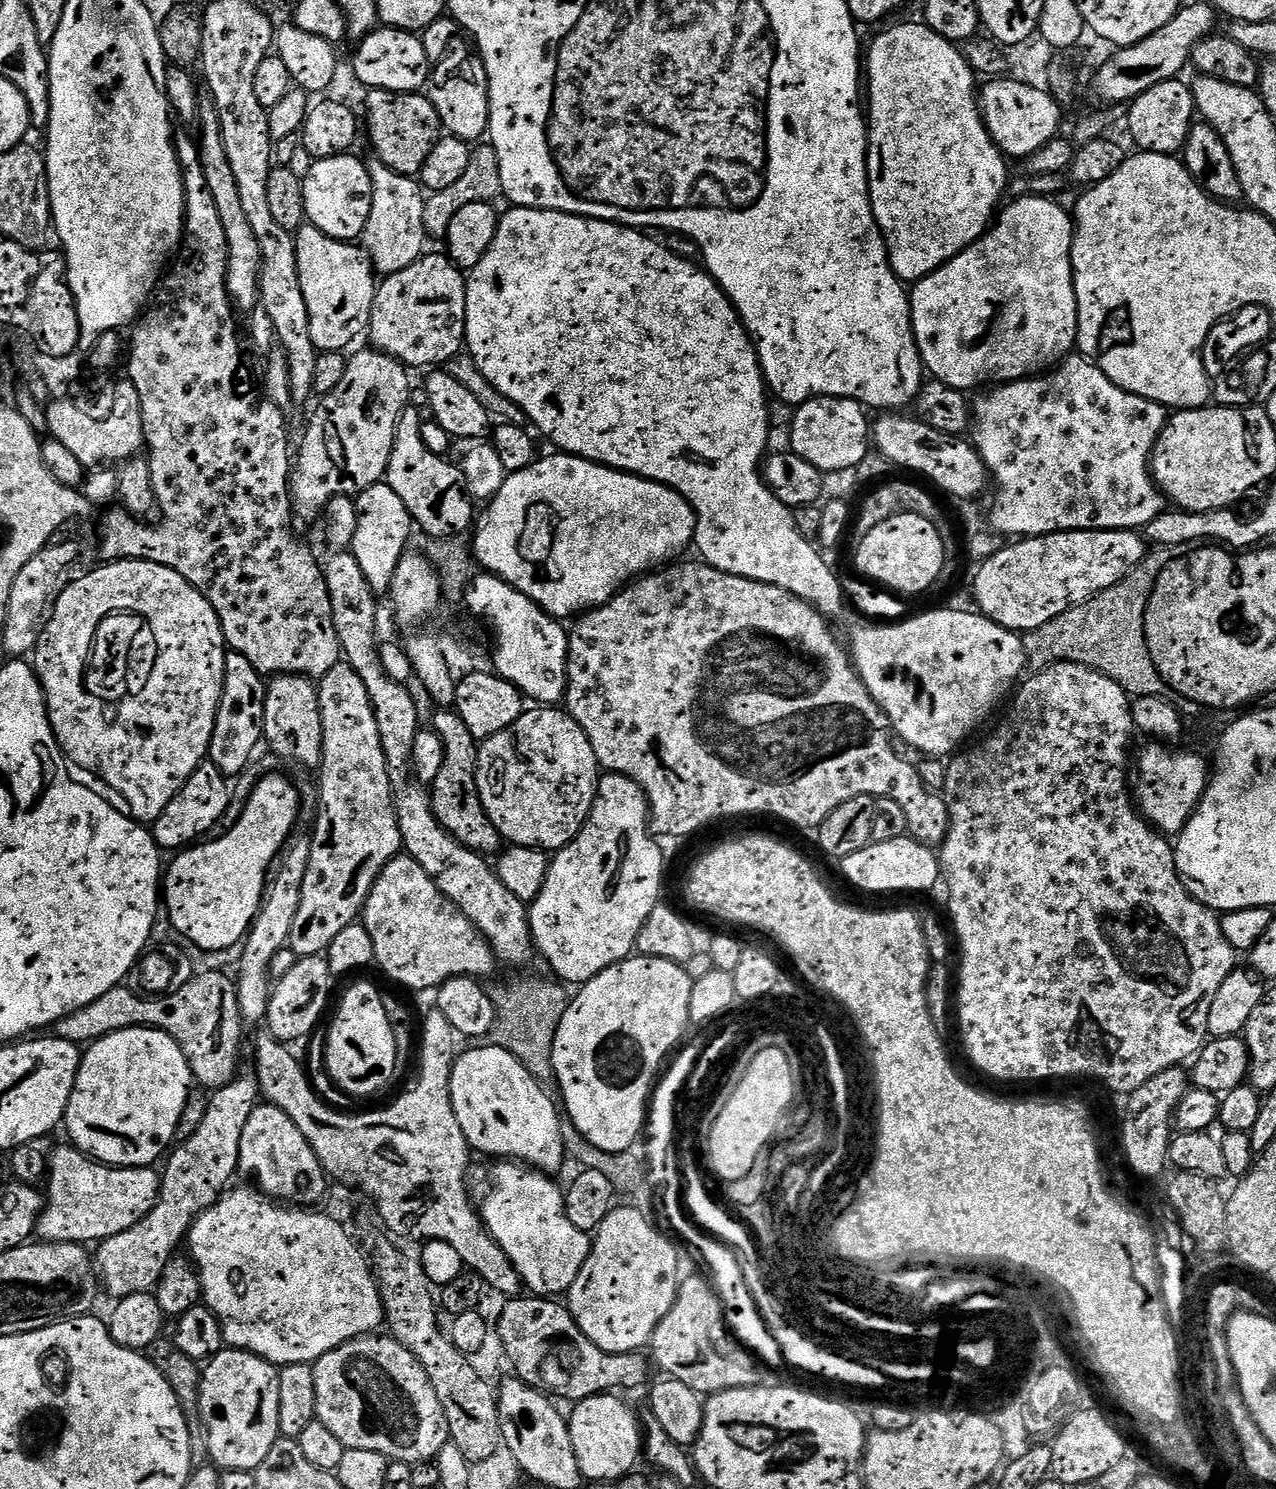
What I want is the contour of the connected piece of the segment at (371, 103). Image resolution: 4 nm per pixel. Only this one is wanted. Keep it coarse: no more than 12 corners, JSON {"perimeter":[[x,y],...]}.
{"perimeter":[[373,88],[366,136],[375,159],[419,177],[442,135],[420,92]]}

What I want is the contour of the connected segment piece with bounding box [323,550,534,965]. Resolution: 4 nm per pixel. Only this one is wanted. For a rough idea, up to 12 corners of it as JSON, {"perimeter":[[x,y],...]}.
{"perimeter":[[323,565],[343,659],[378,722],[403,851],[497,961],[534,957],[529,905],[438,822],[413,779],[422,717],[380,661],[377,593]]}

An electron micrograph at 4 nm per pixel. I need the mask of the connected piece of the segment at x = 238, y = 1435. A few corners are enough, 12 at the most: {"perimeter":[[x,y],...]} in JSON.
{"perimeter":[[206,1306],[174,1342],[205,1362],[200,1413],[220,1470],[255,1473],[278,1426],[277,1365],[226,1347]]}

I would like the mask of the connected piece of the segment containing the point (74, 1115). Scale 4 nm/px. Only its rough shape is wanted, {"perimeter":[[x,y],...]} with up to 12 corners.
{"perimeter":[[161,1028],[83,1049],[62,1124],[114,1168],[155,1165],[193,1088]]}

